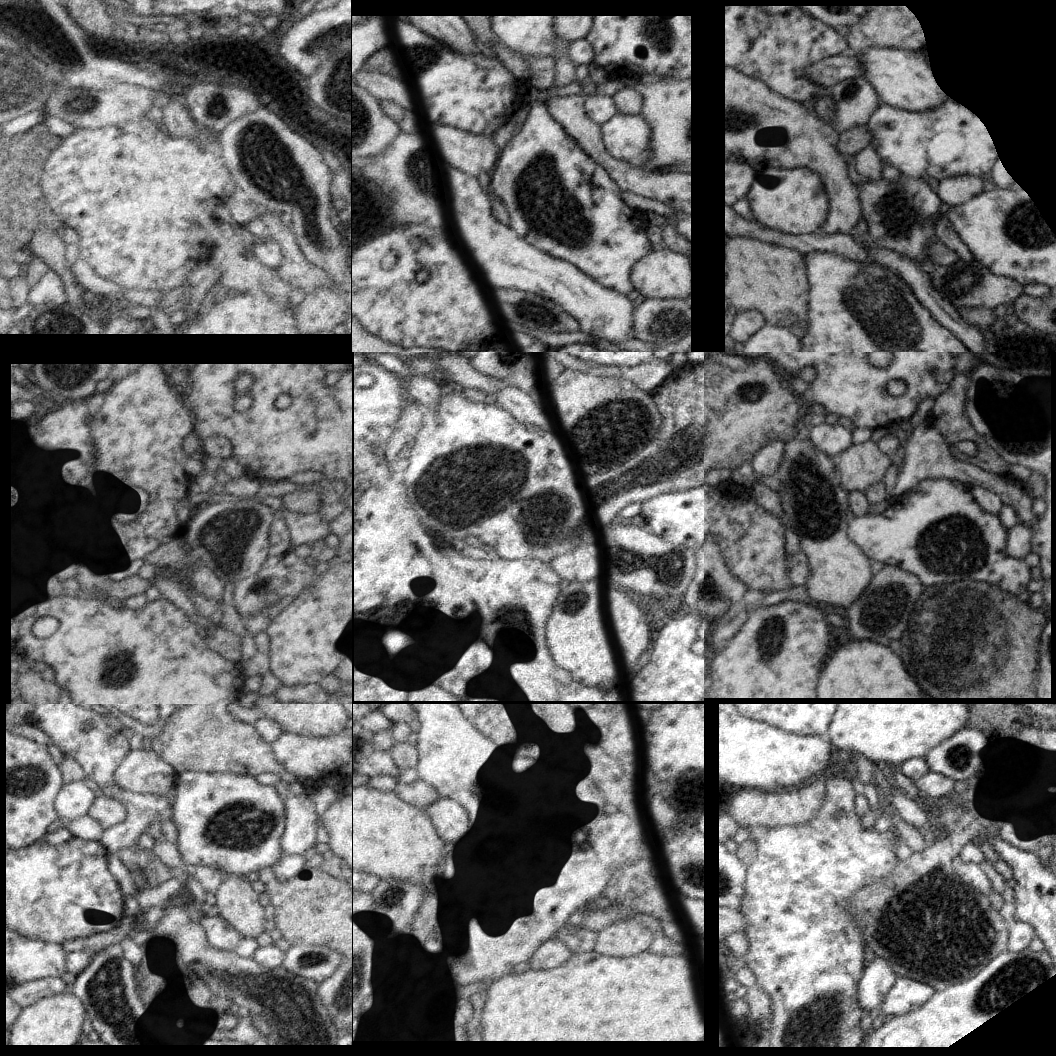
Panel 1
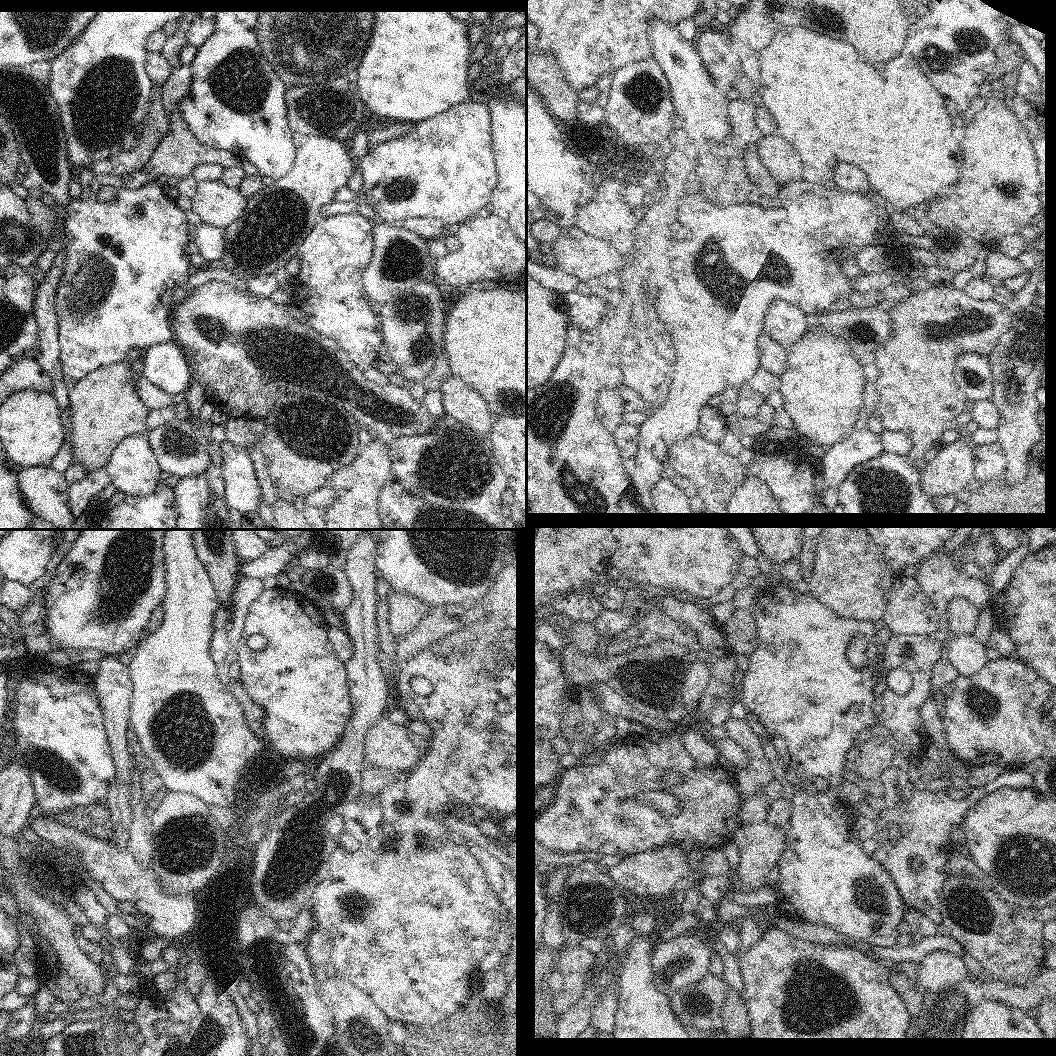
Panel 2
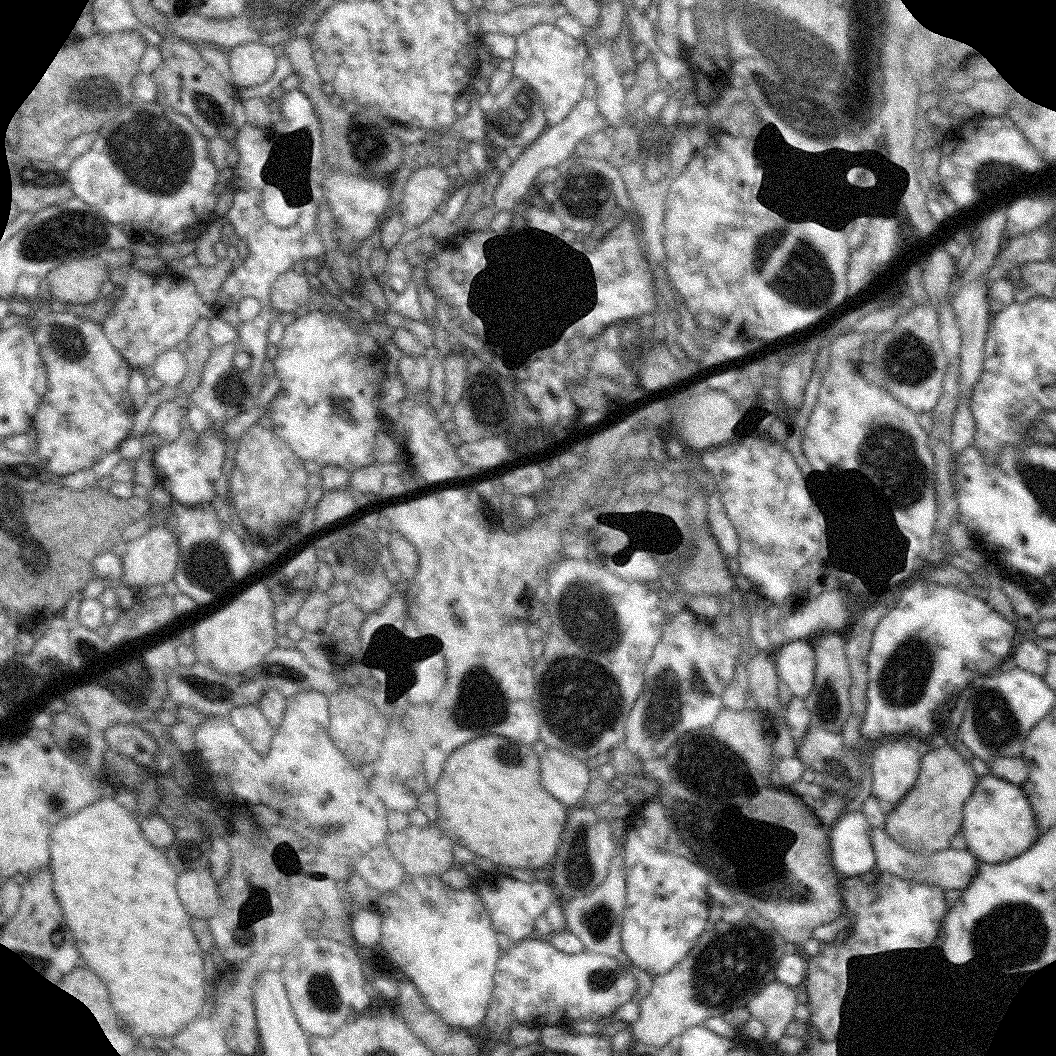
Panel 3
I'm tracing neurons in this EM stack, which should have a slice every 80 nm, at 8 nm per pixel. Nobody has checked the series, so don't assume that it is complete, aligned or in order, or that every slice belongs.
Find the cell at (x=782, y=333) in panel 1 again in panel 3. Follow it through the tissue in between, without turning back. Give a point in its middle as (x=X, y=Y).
(x=851, y=837)

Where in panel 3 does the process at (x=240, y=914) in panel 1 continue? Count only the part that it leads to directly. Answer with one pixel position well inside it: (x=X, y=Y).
(x=151, y=559)

